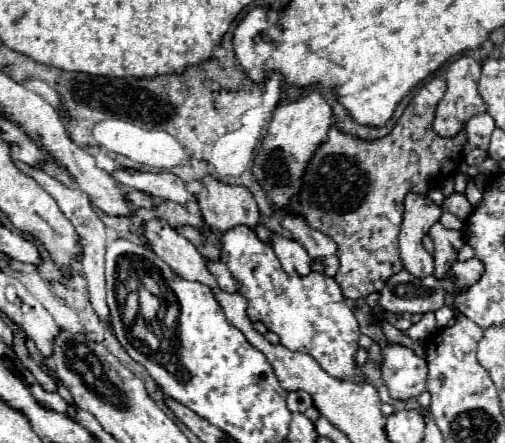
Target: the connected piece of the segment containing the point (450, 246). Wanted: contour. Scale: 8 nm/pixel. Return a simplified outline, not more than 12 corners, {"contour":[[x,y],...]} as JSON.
{"contour":[[433,224],[435,276],[447,278],[465,244],[463,230]]}

